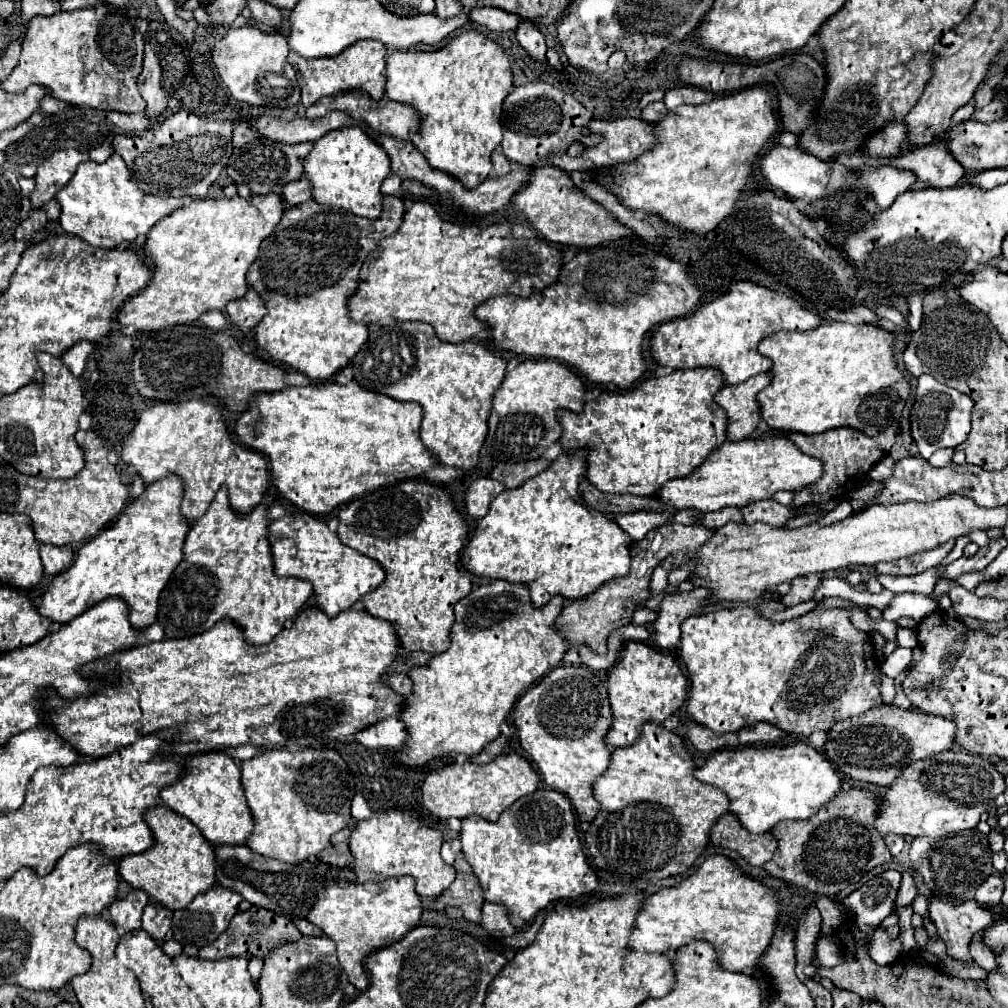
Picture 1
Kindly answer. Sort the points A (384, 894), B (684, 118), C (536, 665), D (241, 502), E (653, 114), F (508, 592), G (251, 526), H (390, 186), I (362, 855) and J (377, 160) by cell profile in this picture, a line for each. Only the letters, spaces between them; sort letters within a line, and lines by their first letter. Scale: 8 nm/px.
A
B
C F
D
E
G
H
I
J

